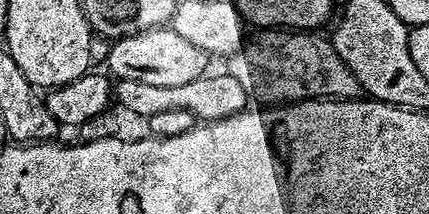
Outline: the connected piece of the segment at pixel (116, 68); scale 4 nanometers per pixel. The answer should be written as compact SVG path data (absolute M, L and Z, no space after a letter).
M167 25L155 27L152 31L126 35L123 39L114 40L110 47L106 70L115 79L141 81L145 85L186 85L189 81L197 81L209 71L207 52L185 41L181 33L171 30Z

